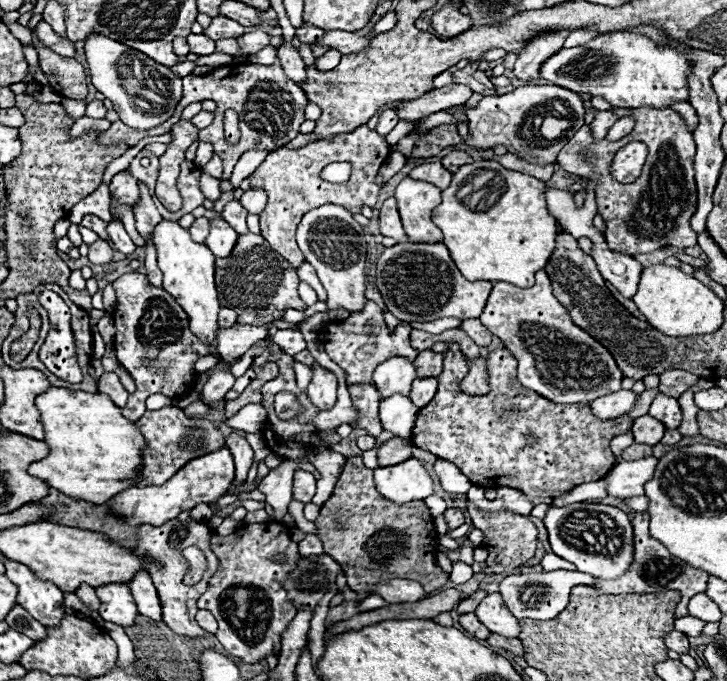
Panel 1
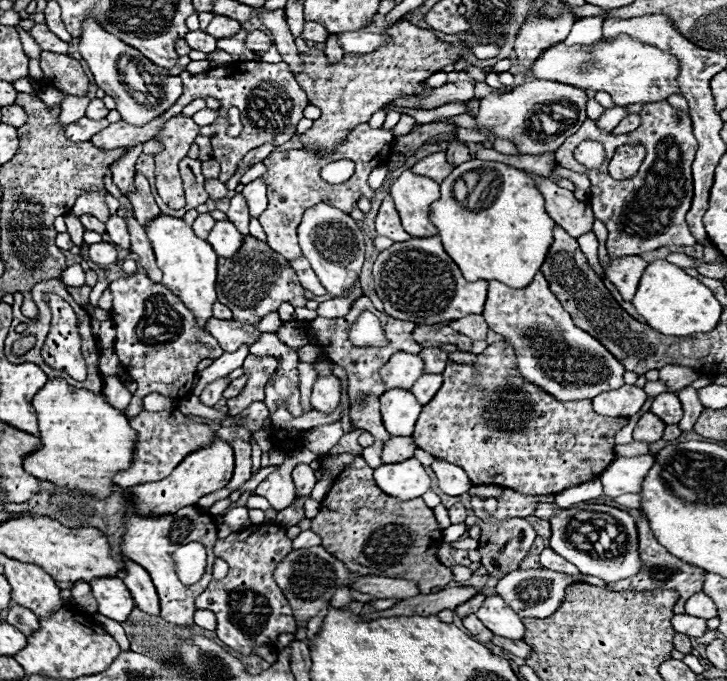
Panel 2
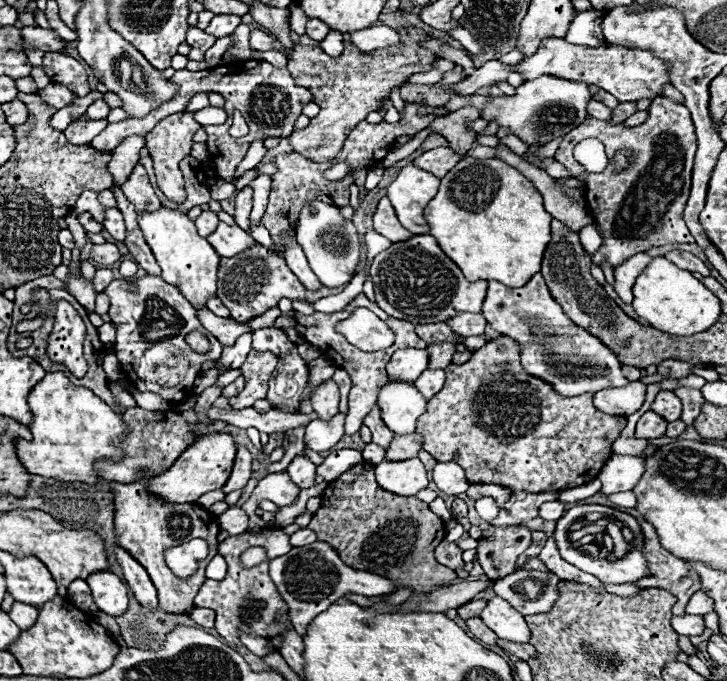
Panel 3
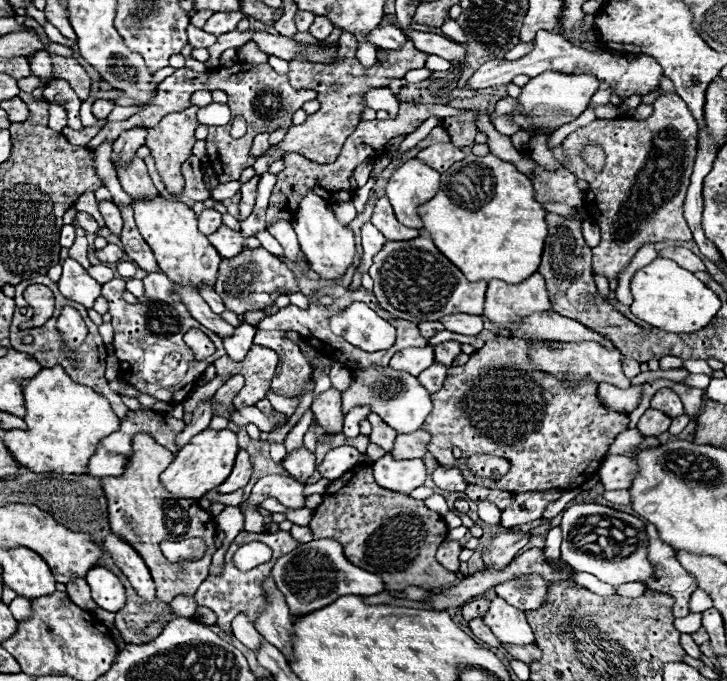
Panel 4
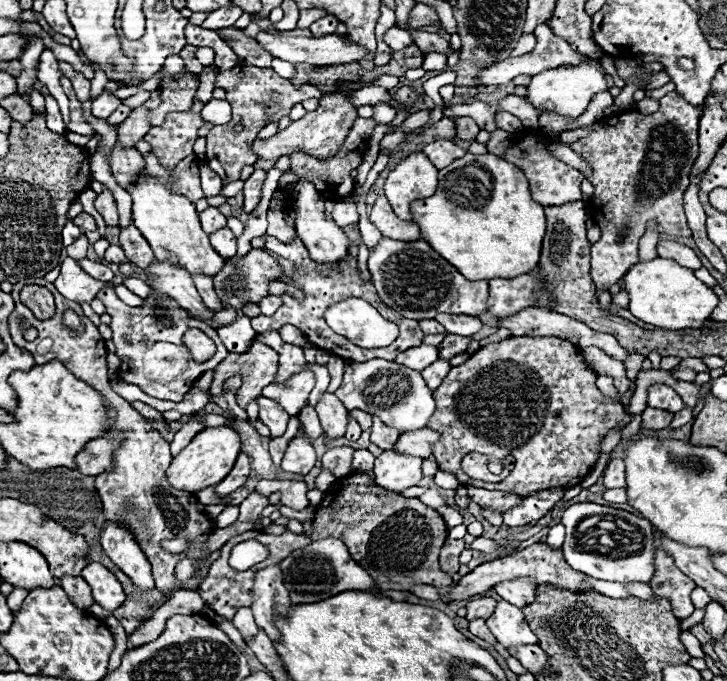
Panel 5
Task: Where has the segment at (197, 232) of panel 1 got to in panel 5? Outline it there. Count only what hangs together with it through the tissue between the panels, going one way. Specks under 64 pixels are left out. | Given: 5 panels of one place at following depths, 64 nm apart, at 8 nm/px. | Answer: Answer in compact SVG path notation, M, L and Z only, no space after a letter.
M208 206L204 212L200 212L200 224L202 224L202 230L206 234L210 234L210 232L216 232L218 228L226 226L226 216L222 216L218 208Z

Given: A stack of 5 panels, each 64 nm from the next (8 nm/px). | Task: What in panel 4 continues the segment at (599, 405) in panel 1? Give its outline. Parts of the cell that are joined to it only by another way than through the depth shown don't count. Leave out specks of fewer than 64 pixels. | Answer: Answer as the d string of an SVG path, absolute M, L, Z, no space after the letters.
M600 384L598 386L598 400L606 404L606 408L614 408L614 412L626 412L630 414L642 398L642 386L630 386L626 390L616 388L612 384Z

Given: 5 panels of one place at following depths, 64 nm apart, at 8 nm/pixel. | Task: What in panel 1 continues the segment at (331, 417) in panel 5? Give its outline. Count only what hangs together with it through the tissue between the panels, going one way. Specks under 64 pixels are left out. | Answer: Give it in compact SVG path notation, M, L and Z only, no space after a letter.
M314 364L312 366L312 380L306 390L312 404L318 406L320 410L332 408L336 402L336 388L338 388L338 378L330 370Z

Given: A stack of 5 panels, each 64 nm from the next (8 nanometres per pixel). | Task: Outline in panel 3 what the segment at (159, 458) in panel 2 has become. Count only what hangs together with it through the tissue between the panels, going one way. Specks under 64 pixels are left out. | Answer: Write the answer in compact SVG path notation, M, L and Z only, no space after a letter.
M130 408L122 414L126 426L130 428L130 436L120 444L126 452L126 464L108 464L98 462L96 468L104 480L118 480L120 484L138 480L138 476L158 476L160 472L166 472L178 460L178 456L194 442L194 438L202 436L202 432L194 432L194 426L184 420L180 412L166 410L166 412L148 412L142 408Z

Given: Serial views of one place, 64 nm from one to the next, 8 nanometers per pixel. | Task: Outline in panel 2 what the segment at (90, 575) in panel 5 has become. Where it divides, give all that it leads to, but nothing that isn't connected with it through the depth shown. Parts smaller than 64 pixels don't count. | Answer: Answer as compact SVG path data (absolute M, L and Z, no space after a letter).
M120 578L92 580L90 586L92 586L92 592L98 600L98 612L102 616L116 620L116 622L128 620L128 616L134 608L134 600Z

